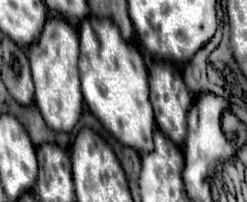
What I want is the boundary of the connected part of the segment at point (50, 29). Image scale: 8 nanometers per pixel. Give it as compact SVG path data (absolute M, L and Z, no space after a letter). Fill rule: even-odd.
M50 17L42 29L38 43L28 49L32 79L36 87L34 99L46 125L54 131L72 131L82 115L84 99L78 75L78 47L80 39L76 29L62 17Z

